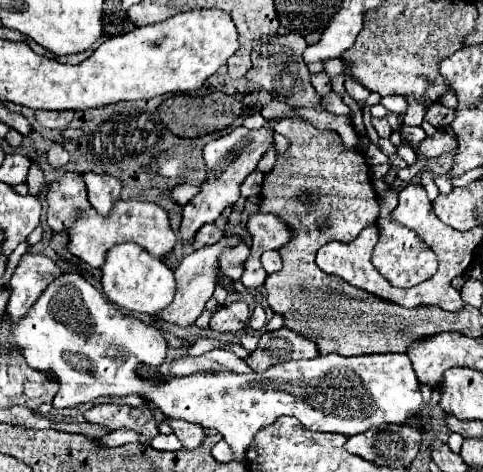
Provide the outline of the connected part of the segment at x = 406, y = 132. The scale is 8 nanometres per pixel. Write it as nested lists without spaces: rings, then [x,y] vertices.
[[[404,126],[402,128],[402,140],[404,142],[410,142],[410,144],[420,144],[418,140],[422,140],[422,138],[426,138],[426,134],[420,130],[420,128],[414,128],[414,126]]]

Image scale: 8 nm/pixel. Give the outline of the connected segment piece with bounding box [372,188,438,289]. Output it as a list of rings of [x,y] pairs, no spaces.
[[[390,188],[390,190],[384,190],[378,194],[380,214],[378,214],[376,222],[378,222],[378,230],[380,230],[380,240],[374,246],[372,264],[388,282],[392,282],[392,286],[407,289],[432,278],[438,270],[438,258],[430,248],[426,248],[426,244],[418,238],[418,234],[414,230],[392,220],[392,210],[398,206],[398,192],[400,192],[400,188]]]

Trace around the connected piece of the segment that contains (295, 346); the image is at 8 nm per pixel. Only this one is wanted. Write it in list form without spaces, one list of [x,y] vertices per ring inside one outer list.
[[[282,326],[276,332],[266,331],[261,334],[258,348],[250,354],[246,362],[256,372],[264,372],[266,368],[282,362],[290,362],[298,358],[316,358],[316,356],[318,356],[318,348],[310,338]]]

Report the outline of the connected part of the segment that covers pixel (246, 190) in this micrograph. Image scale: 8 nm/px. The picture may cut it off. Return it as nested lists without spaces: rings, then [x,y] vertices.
[[[254,170],[242,184],[242,198],[250,198],[250,196],[258,196],[260,190],[262,190],[262,180],[264,180],[264,174]]]

